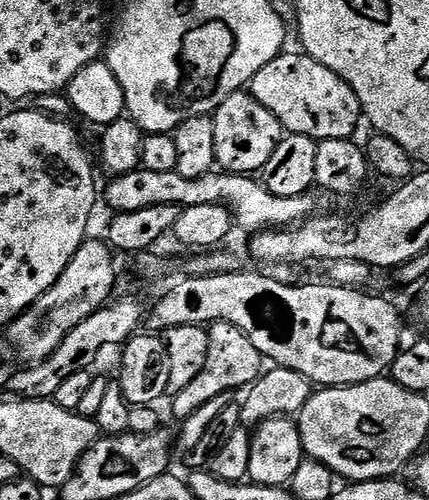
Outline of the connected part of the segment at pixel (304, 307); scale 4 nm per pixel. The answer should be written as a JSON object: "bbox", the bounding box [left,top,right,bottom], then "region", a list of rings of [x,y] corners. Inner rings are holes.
{"bbox":[150,270,401,388],"region":[[[245,270],[218,274],[217,276],[194,276],[184,278],[160,300],[156,309],[151,309],[150,324],[156,330],[167,330],[174,326],[211,325],[224,320],[230,326],[238,326],[261,357],[272,359],[273,365],[298,370],[313,385],[325,388],[349,388],[352,384],[365,384],[379,380],[391,369],[396,353],[401,351],[400,316],[388,300],[380,296],[367,296],[369,293],[355,288],[337,288],[335,284],[304,284],[295,288],[292,284],[283,284],[272,276],[259,276],[256,272]]]}

